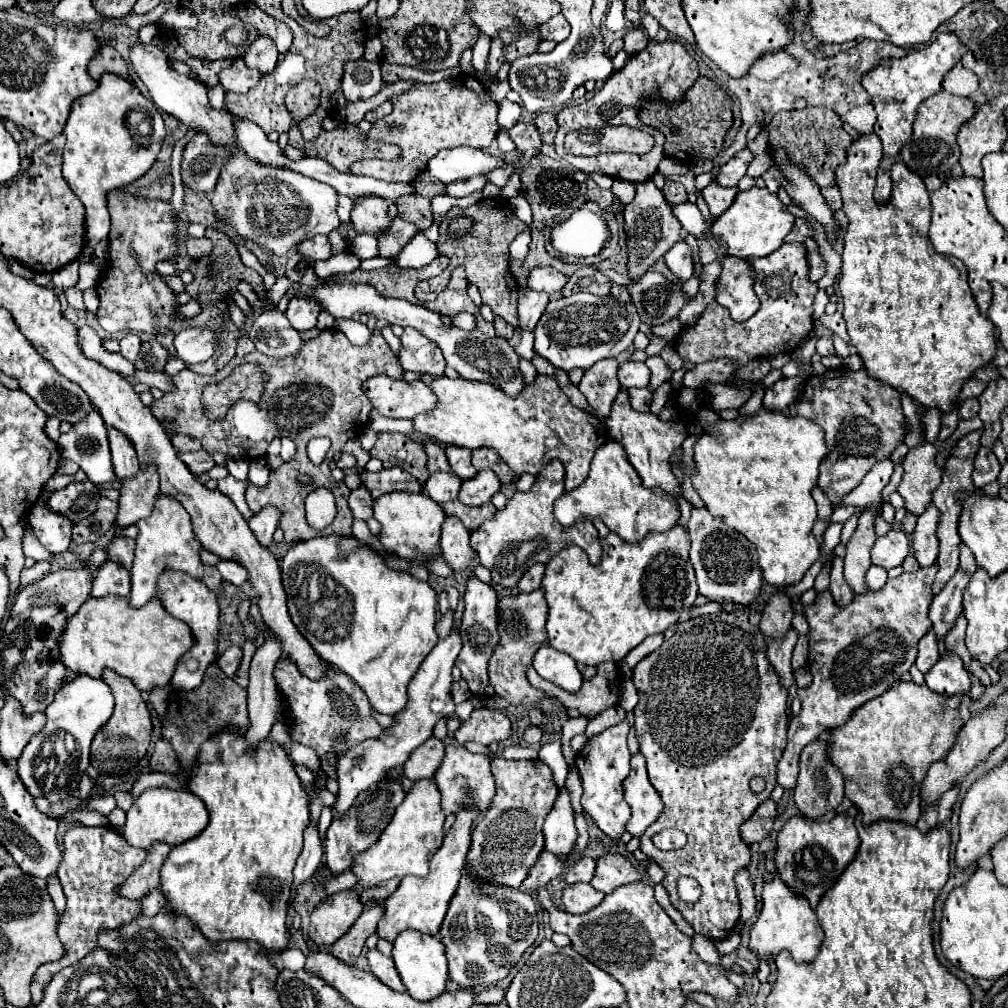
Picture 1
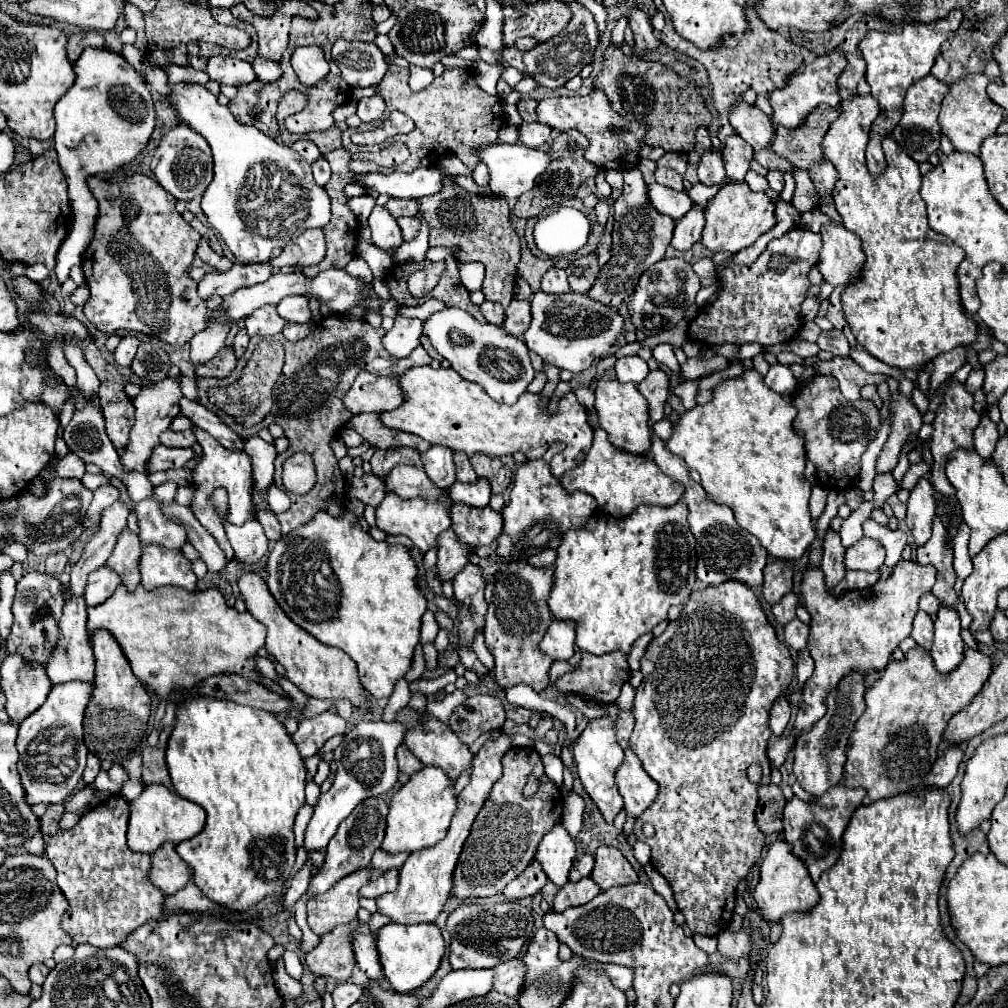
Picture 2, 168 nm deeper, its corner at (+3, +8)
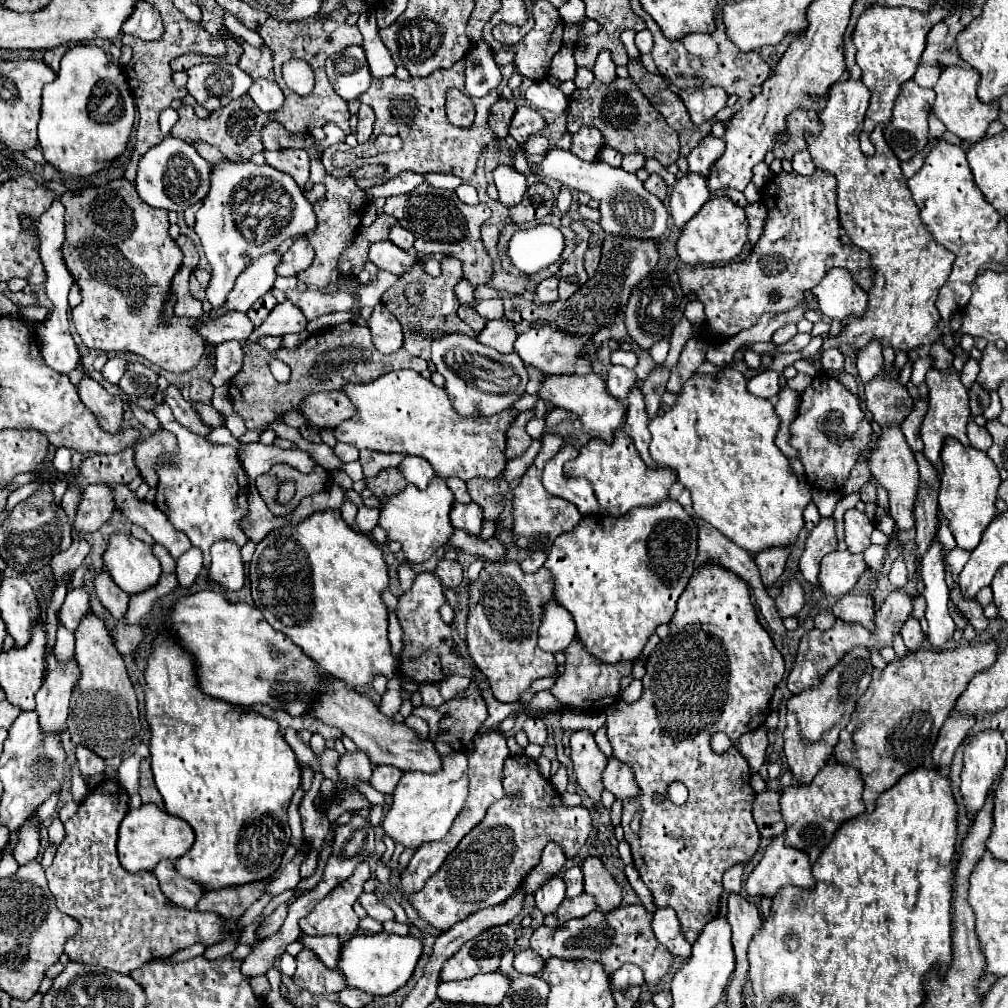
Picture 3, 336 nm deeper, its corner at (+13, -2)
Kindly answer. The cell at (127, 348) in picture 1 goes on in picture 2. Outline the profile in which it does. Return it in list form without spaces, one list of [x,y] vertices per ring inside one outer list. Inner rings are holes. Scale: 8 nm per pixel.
[[[125,335],[121,339],[121,343],[119,343],[119,347],[113,353],[115,355],[115,363],[121,365],[121,367],[129,367],[133,357],[135,357],[135,353],[137,353],[137,345],[139,345],[139,341],[137,341],[135,335]]]

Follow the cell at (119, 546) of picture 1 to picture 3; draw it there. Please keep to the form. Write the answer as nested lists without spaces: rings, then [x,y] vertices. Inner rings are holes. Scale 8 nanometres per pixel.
[[[103,569],[95,575],[95,591],[103,603],[103,607],[113,615],[113,617],[121,617],[127,611],[129,605],[129,595],[125,591],[121,591],[115,581],[111,579],[111,575]]]

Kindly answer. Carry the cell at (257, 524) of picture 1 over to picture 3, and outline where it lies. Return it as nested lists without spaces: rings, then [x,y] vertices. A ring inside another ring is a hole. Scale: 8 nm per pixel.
[[[221,539],[211,547],[211,559],[213,559],[213,563],[211,563],[211,569],[209,569],[209,577],[213,581],[217,581],[219,585],[223,585],[225,589],[239,591],[245,583],[245,563],[241,559],[241,547],[231,539]]]

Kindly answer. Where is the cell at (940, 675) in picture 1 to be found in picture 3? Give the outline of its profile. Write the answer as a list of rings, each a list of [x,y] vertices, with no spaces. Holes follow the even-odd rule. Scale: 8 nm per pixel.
[[[935,541],[931,549],[923,555],[921,577],[925,581],[923,597],[927,601],[925,619],[929,621],[927,641],[931,647],[945,647],[951,641],[955,623],[949,611],[949,589],[945,585],[945,565],[941,559],[941,543]]]

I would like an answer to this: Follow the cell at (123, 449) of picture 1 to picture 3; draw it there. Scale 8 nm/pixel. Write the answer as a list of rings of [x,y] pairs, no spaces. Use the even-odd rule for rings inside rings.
[[[83,379],[77,391],[81,401],[97,417],[99,427],[111,435],[117,435],[123,427],[123,401],[117,395],[111,395],[95,379]]]

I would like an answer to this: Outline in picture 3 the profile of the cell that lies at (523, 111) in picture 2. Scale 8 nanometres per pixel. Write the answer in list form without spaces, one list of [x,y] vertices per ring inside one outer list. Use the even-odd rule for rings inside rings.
[[[499,99],[493,109],[491,109],[491,117],[489,117],[489,125],[491,129],[497,133],[499,139],[505,139],[507,133],[509,133],[509,125],[511,125],[511,119],[515,115],[515,103],[513,101],[507,101],[507,99]]]

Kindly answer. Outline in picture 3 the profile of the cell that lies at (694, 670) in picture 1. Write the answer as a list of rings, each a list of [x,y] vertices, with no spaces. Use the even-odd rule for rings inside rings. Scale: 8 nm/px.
[[[703,567],[703,571],[697,571],[693,575],[693,579],[689,581],[687,589],[683,591],[683,595],[679,597],[679,603],[677,603],[677,611],[669,623],[669,635],[665,639],[659,641],[659,645],[655,647],[655,651],[649,655],[647,659],[647,673],[643,677],[643,695],[639,701],[635,703],[613,703],[611,707],[605,709],[607,713],[607,737],[611,741],[611,747],[613,747],[613,755],[621,761],[621,763],[627,763],[631,769],[633,769],[633,775],[635,775],[635,781],[641,789],[639,797],[635,801],[627,801],[623,803],[623,821],[621,821],[621,827],[625,831],[625,841],[631,845],[631,853],[633,853],[633,863],[641,875],[641,879],[645,881],[645,885],[651,889],[653,893],[653,901],[657,907],[673,907],[677,911],[677,917],[679,917],[679,923],[681,923],[681,931],[685,935],[685,939],[689,943],[695,943],[703,931],[703,927],[715,919],[719,915],[719,897],[723,893],[723,887],[721,887],[721,877],[727,869],[731,869],[733,865],[739,865],[739,863],[749,863],[757,849],[759,849],[759,843],[761,843],[761,835],[757,831],[757,825],[753,823],[753,817],[751,817],[751,803],[755,799],[755,793],[751,789],[751,783],[749,783],[749,777],[751,777],[751,769],[749,769],[749,763],[747,759],[741,755],[741,751],[735,747],[735,741],[751,731],[751,729],[757,729],[763,719],[769,715],[769,699],[773,697],[773,691],[777,689],[777,685],[781,683],[783,675],[785,675],[785,663],[783,663],[783,657],[781,653],[775,649],[769,633],[761,627],[759,619],[757,619],[757,613],[755,613],[755,607],[751,605],[751,597],[749,597],[749,587],[741,583],[741,579],[735,579],[735,575],[727,575],[727,571],[719,571],[719,567]],[[715,733],[725,733],[729,739],[731,739],[731,747],[725,751],[725,753],[715,753],[711,749],[711,737]],[[675,781],[681,781],[685,783],[685,787],[689,789],[689,799],[683,807],[679,805],[673,805],[671,799],[665,799],[663,803],[655,803],[653,797],[657,793],[665,795],[669,785],[675,783]],[[635,815],[641,815],[641,831],[639,835],[631,833],[629,829],[629,823]]]

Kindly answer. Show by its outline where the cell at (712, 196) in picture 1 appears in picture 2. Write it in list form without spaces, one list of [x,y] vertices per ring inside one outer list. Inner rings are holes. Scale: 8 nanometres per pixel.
[[[711,147],[709,151],[703,153],[699,167],[697,167],[697,175],[699,175],[699,181],[705,185],[715,185],[715,183],[725,181],[727,175],[725,175],[725,163],[721,157],[721,149]]]

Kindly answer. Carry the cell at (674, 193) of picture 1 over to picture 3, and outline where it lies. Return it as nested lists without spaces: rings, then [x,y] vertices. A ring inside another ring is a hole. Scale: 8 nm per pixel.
[[[649,175],[649,179],[643,183],[645,185],[645,189],[649,191],[649,193],[653,193],[653,195],[657,195],[661,201],[665,201],[665,197],[667,197],[667,185],[665,185],[665,181],[663,181],[663,177],[659,177],[659,175]]]

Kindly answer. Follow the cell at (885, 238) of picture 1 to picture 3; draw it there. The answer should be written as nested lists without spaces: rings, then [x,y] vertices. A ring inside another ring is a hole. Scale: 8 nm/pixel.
[[[839,81],[831,87],[825,109],[819,115],[823,131],[817,137],[807,137],[813,163],[837,179],[841,227],[847,231],[851,243],[871,257],[873,285],[871,291],[867,291],[867,309],[861,317],[851,315],[847,319],[839,341],[857,351],[871,341],[879,341],[881,347],[891,345],[895,351],[907,353],[943,339],[943,333],[937,329],[941,319],[935,299],[939,287],[951,273],[955,255],[935,243],[919,219],[919,209],[911,199],[899,159],[887,147],[881,127],[871,133],[875,155],[865,157],[861,153],[859,135],[863,131],[867,107],[869,91],[861,81]]]

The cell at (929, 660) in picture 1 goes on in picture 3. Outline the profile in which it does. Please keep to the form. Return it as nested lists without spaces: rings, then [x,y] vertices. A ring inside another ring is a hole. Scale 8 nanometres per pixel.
[[[909,617],[909,619],[905,621],[905,625],[901,627],[901,637],[903,637],[905,647],[907,647],[909,651],[917,651],[917,649],[921,647],[921,643],[925,641],[925,635],[923,635],[921,625],[919,625],[919,621],[917,621],[915,617]]]

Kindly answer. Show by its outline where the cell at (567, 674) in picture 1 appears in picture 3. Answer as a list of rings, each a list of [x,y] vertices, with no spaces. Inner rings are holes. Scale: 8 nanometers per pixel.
[[[551,601],[545,607],[543,623],[539,627],[539,649],[549,653],[565,651],[575,639],[575,635],[577,631],[571,615],[563,611],[563,607],[559,607],[555,601]]]

